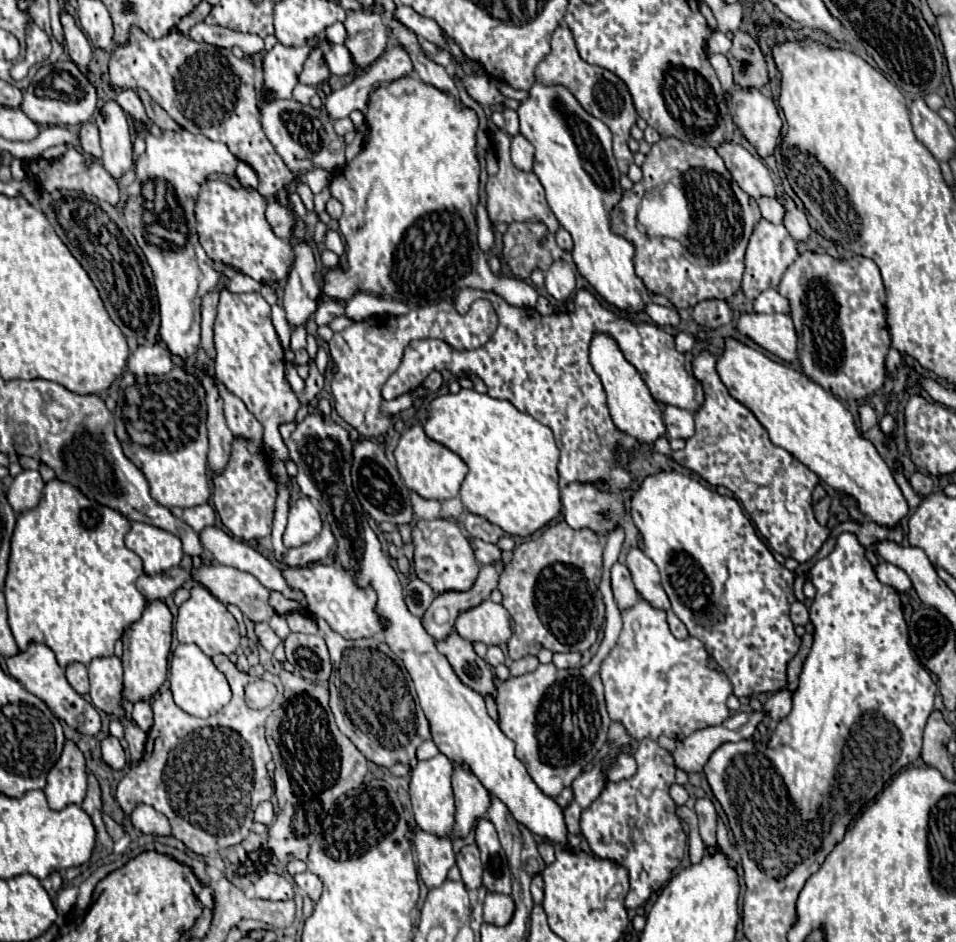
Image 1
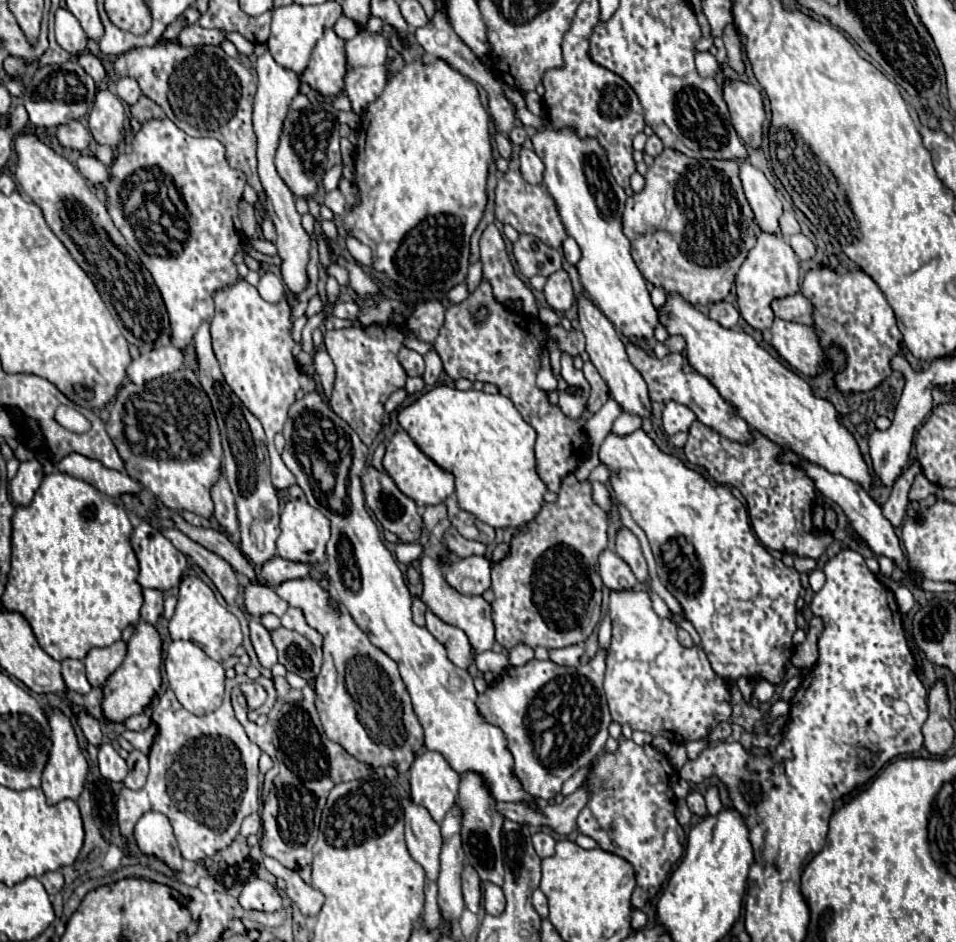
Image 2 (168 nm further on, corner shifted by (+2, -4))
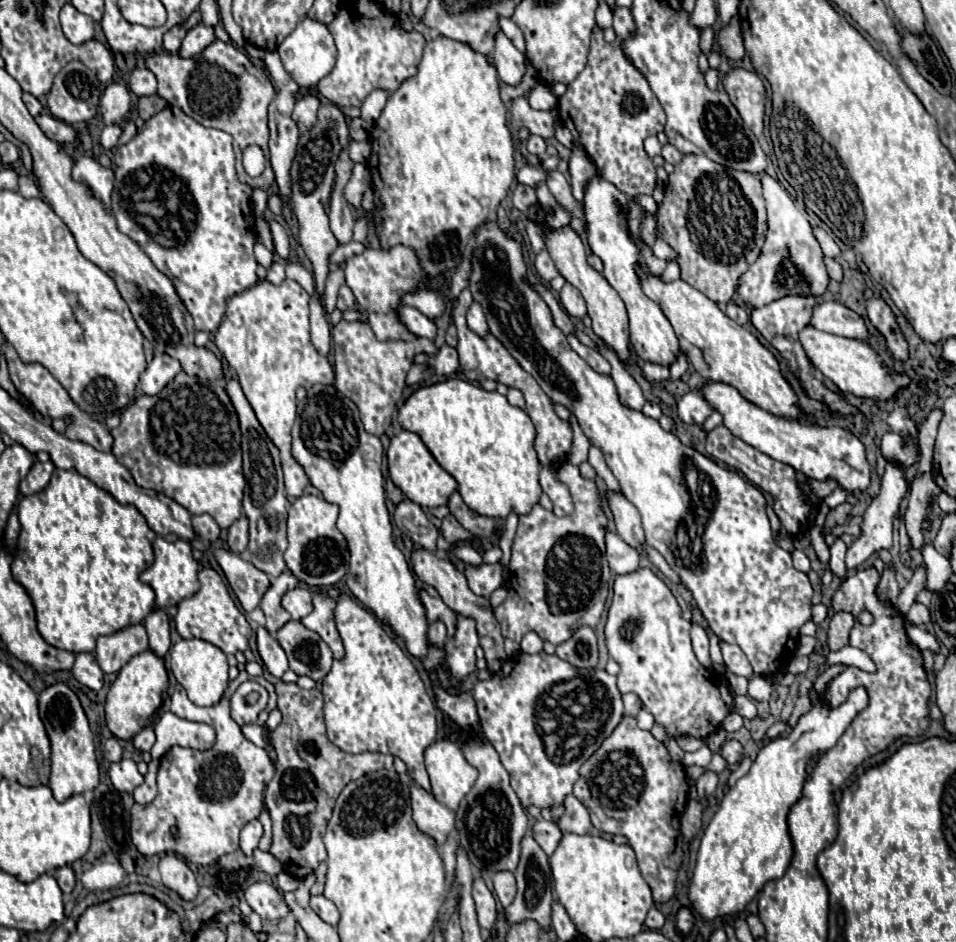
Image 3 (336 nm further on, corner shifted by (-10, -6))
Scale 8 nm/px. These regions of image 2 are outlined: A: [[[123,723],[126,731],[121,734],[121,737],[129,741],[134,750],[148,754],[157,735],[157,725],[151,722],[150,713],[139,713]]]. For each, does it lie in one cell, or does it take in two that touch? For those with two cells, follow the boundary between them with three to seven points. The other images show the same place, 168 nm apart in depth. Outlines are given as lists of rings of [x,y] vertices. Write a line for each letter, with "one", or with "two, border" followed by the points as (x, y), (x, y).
A: two, border (151, 722), (143, 730), (126, 729)

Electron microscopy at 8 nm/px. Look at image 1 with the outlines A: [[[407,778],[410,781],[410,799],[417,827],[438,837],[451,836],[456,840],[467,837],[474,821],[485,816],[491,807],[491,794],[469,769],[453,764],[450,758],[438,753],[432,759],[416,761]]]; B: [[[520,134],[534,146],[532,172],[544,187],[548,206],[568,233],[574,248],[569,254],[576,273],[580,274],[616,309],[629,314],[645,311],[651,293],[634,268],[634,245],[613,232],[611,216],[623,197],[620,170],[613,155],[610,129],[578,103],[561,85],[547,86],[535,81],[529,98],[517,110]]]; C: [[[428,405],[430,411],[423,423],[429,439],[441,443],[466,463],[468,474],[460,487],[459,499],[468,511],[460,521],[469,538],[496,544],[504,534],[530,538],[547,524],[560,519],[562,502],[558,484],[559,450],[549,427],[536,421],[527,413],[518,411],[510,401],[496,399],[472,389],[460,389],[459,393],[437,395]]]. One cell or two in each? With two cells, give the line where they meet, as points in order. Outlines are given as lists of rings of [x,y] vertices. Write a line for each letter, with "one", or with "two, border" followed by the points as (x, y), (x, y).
A: two, border (454, 764), (450, 780), (454, 802), (454, 822), (450, 827), (449, 835)
B: one
C: two, border (468, 512), (484, 516), (505, 533)

